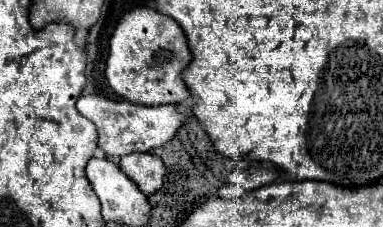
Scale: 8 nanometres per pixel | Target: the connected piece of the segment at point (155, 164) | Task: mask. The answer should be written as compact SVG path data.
M133 152L133 154L125 154L119 160L121 170L125 170L135 182L137 186L141 186L141 190L145 190L145 194L153 194L161 188L163 184L163 176L165 176L165 164L159 156L151 154L151 152Z

